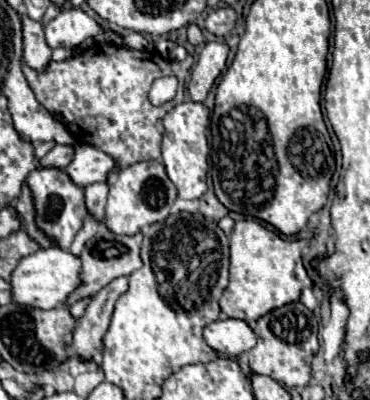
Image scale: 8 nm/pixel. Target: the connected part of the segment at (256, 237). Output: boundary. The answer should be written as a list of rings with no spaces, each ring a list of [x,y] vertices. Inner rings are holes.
[[[239,220],[231,232],[231,278],[219,300],[221,310],[229,318],[239,318],[251,324],[265,312],[299,300],[301,290],[313,284],[301,256],[307,244],[309,240],[285,240],[257,220]]]

